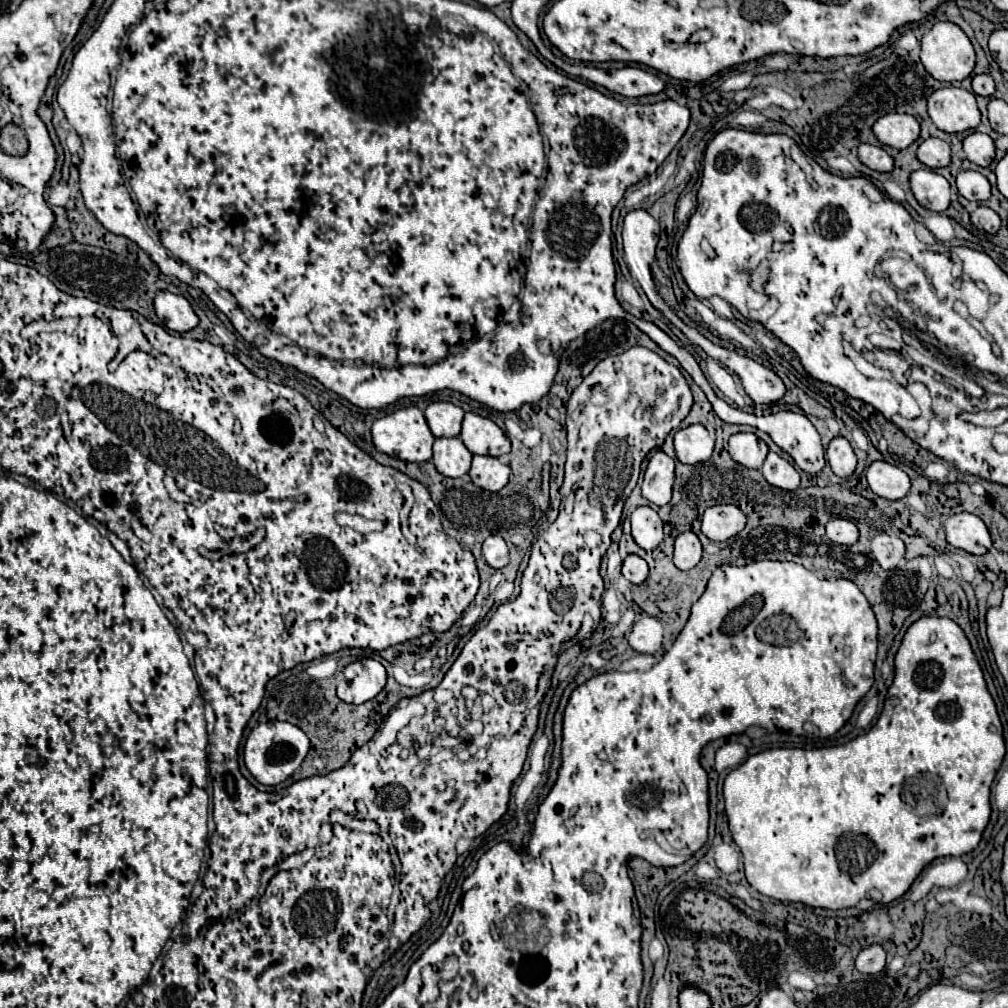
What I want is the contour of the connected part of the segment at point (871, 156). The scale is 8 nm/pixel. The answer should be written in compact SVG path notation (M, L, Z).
M861 143L857 151L859 151L859 161L861 161L863 165L867 165L869 169L885 171L885 173L893 169L893 159L887 155L887 151L885 151L885 149L875 147L875 145Z

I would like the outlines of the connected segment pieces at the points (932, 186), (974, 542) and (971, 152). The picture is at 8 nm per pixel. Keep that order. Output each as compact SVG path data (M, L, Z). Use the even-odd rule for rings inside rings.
M919 169L909 175L909 185L919 205L931 211L945 211L949 207L951 187L943 175L931 169Z
M957 513L945 521L947 543L963 549L971 555L983 555L989 551L991 537L987 525L973 513Z
M969 133L963 139L963 151L967 155L967 159L979 167L989 167L995 159L995 145L993 139L985 133Z

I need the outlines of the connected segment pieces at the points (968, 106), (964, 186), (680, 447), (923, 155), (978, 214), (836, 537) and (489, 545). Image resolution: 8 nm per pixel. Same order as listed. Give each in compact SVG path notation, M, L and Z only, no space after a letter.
M943 87L927 99L931 121L945 133L961 133L981 123L981 113L971 91L959 87Z
M959 171L957 191L971 203L981 203L991 197L991 185L979 171Z
M689 425L675 433L675 453L681 463L701 463L713 453L715 441L703 425Z
M931 137L931 139L925 139L919 149L917 149L917 159L921 163L925 163L927 167L931 169L937 169L937 167L945 167L951 163L951 149L949 149L949 143L945 143L943 139L937 139L937 137Z
M979 205L979 207L975 207L975 211L971 213L971 223L973 223L973 227L977 227L979 231L997 233L997 229L999 229L999 225L1001 225L1001 219L999 219L999 215L997 215L993 209L989 209L989 207L985 207L985 205Z
M831 519L827 523L827 537L833 543L841 543L841 545L853 545L859 537L859 531L855 527L855 523L847 521L847 519Z
M489 535L483 541L483 557L487 565L493 569L501 569L509 563L509 551L501 535Z

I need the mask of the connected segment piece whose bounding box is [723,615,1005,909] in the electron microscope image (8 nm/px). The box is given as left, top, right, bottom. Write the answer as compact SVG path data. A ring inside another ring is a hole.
M921 617L917 619L913 625L909 625L909 629L905 631L903 639L901 639L901 645L895 653L895 679L893 679L893 685L889 687L889 697L895 695L899 697L899 705L891 705L889 699L885 701L885 707L877 719L877 723L869 729L869 733L863 733L859 737L855 737L853 741L849 741L847 745L837 745L837 747L823 747L823 749L767 749L763 753L757 753L757 755L751 755L745 763L741 763L739 767L735 767L727 777L725 777L725 783L723 783L723 797L725 797L725 813L727 813L727 821L729 821L729 829L731 829L731 835L733 835L733 841L737 843L737 847L741 849L743 853L743 865L745 865L745 877L747 881L751 883L753 889L757 889L761 895L767 895L767 897L773 897L777 901L783 901L783 903L805 903L805 905L813 905L813 907L821 907L821 909L843 909L843 907L855 907L863 897L873 897L869 893L881 893L883 897L883 905L891 903L893 899L901 897L909 887L911 883L915 881L915 877L921 873L921 869L931 863L933 859L937 857L947 857L947 855L965 855L969 851L973 851L981 839L981 833L985 831L987 823L989 823L989 815L991 815L991 807L989 807L989 791L991 791L991 783L995 779L995 773L997 769L1001 767L1001 761L1005 757L1005 741L1003 741L1003 727L1001 727L1001 721L999 721L999 715L997 715L997 709L995 709L995 703L987 691L987 685L985 685L985 679L983 679L983 673L981 673L981 667L971 651L971 645L967 641L967 637L963 635L961 627L951 621L949 617ZM965 833L973 833L973 837L965 837Z

